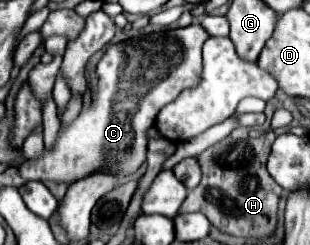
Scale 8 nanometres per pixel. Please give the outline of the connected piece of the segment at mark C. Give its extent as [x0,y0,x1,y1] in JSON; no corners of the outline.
[20,25,208,183]

